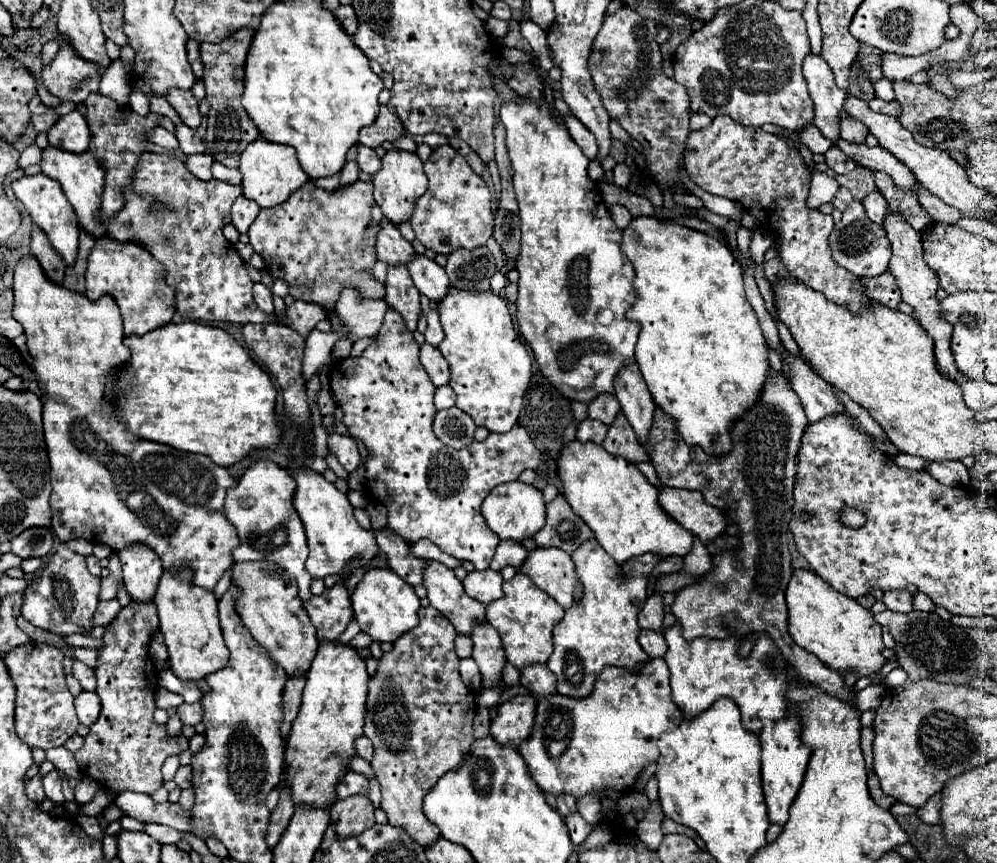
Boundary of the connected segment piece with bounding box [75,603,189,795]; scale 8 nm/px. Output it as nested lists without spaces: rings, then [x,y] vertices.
[[[131,603],[129,607],[121,607],[113,623],[105,625],[103,645],[97,649],[99,657],[97,657],[95,675],[97,675],[97,695],[101,697],[101,715],[89,727],[83,747],[75,753],[75,761],[81,773],[105,783],[105,787],[111,789],[113,793],[137,791],[137,793],[153,795],[163,785],[163,777],[161,777],[163,761],[171,753],[185,751],[189,743],[183,735],[169,737],[165,733],[165,727],[153,723],[153,717],[151,717],[155,709],[153,695],[157,689],[157,669],[155,669],[153,659],[147,653],[147,647],[157,635],[157,631],[159,631],[159,617],[157,617],[155,605],[153,603],[137,603],[137,605]]]

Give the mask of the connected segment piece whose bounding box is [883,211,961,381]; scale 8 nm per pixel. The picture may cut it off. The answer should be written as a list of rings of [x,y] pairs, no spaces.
[[[889,211],[887,213],[887,217],[883,219],[883,229],[885,229],[885,233],[887,233],[889,241],[891,241],[891,247],[893,247],[893,255],[891,255],[891,261],[889,261],[889,271],[897,279],[897,285],[901,289],[901,299],[913,307],[913,313],[915,313],[917,321],[933,337],[933,341],[935,341],[937,367],[945,375],[949,375],[951,379],[961,381],[961,373],[957,371],[955,361],[953,361],[953,355],[951,355],[951,349],[949,349],[949,343],[951,343],[951,327],[949,327],[949,323],[945,319],[939,319],[939,315],[937,315],[939,301],[935,297],[935,291],[937,291],[939,283],[937,283],[937,273],[923,261],[921,233],[919,231],[913,231],[913,227],[909,227],[909,223],[905,223],[905,217],[903,215],[897,215],[897,211]]]

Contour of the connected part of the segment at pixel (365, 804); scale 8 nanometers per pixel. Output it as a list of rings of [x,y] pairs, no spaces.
[[[357,795],[347,799],[337,799],[331,807],[331,823],[337,825],[339,837],[351,837],[375,825],[373,813],[375,807],[369,801],[369,797]]]

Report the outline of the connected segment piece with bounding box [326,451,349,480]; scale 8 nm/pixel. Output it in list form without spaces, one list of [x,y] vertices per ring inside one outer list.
[[[329,451],[327,457],[326,457],[328,468],[331,469],[338,478],[346,479],[348,480],[349,473],[345,471],[343,466],[339,463],[337,458]]]

